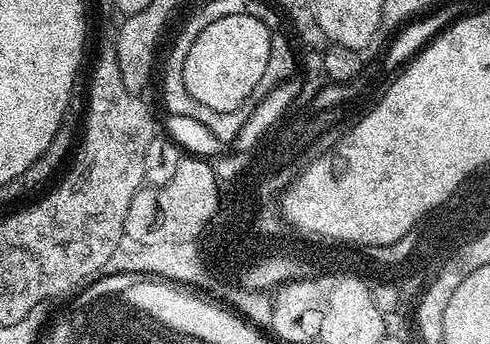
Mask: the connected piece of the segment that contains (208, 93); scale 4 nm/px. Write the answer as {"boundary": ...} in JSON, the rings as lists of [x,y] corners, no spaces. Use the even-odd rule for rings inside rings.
{"boundary":[[[224,16],[216,20],[208,28],[204,28],[204,32],[196,36],[192,48],[188,48],[188,56],[184,60],[184,88],[188,88],[188,92],[196,96],[200,104],[208,104],[208,108],[216,112],[242,110],[249,103],[252,88],[259,83],[260,76],[267,67],[271,35],[271,27],[256,20],[256,16]]]}

